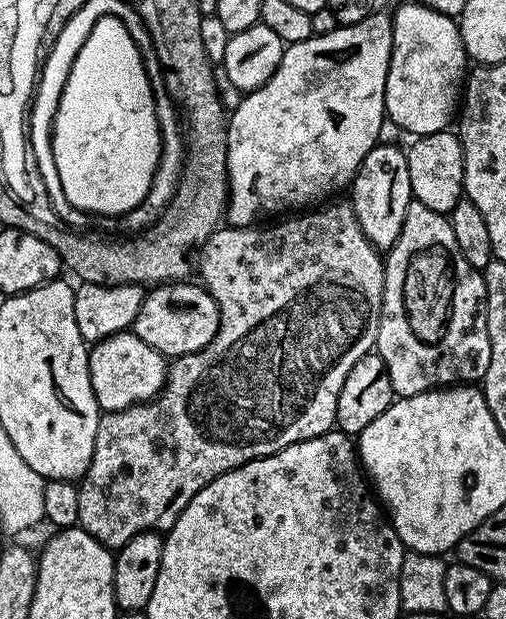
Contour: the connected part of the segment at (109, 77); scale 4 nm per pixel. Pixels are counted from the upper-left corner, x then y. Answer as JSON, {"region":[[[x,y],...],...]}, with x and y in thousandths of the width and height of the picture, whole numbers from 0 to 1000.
{"region":[[[196,27],[174,63],[166,63],[126,134],[99,225],[119,302],[126,302],[134,328],[164,344],[204,344],[209,351],[231,354],[269,336],[292,315],[318,255],[320,221],[310,199],[310,166],[289,120],[289,99],[235,27]]]}

